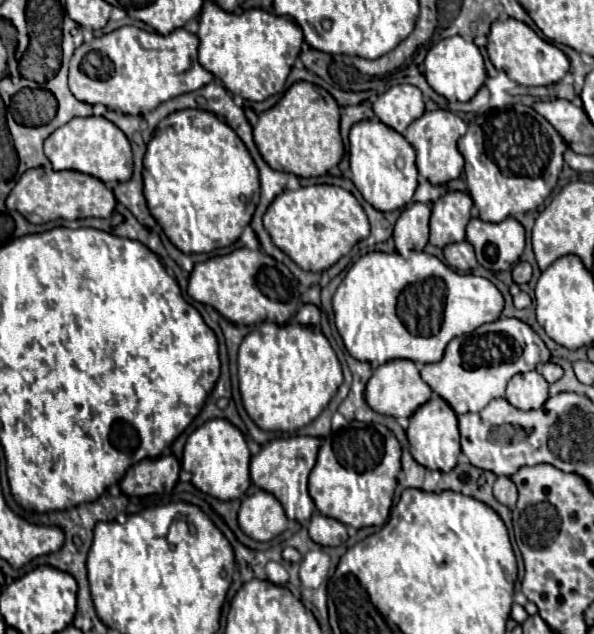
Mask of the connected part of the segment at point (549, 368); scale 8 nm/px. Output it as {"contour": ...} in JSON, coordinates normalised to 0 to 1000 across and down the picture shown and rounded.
{"contour":[[[929,571],[916,574],[916,580],[912,580],[912,593],[919,596],[923,606],[933,606],[936,599],[943,599],[946,590],[949,590],[949,584],[939,574],[929,574]]]}

